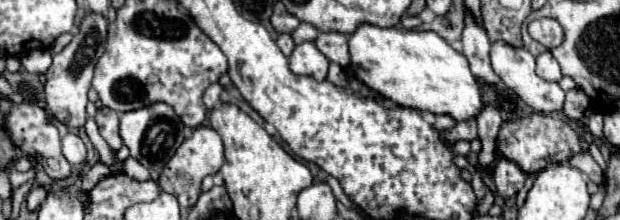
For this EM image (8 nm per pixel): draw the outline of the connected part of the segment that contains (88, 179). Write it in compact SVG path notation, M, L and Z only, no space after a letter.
M97 162L97 164L95 164L95 166L91 166L91 168L89 168L89 172L83 176L83 190L85 190L85 192L89 192L97 182L105 180L109 174L111 174L111 170L109 170L103 162Z

